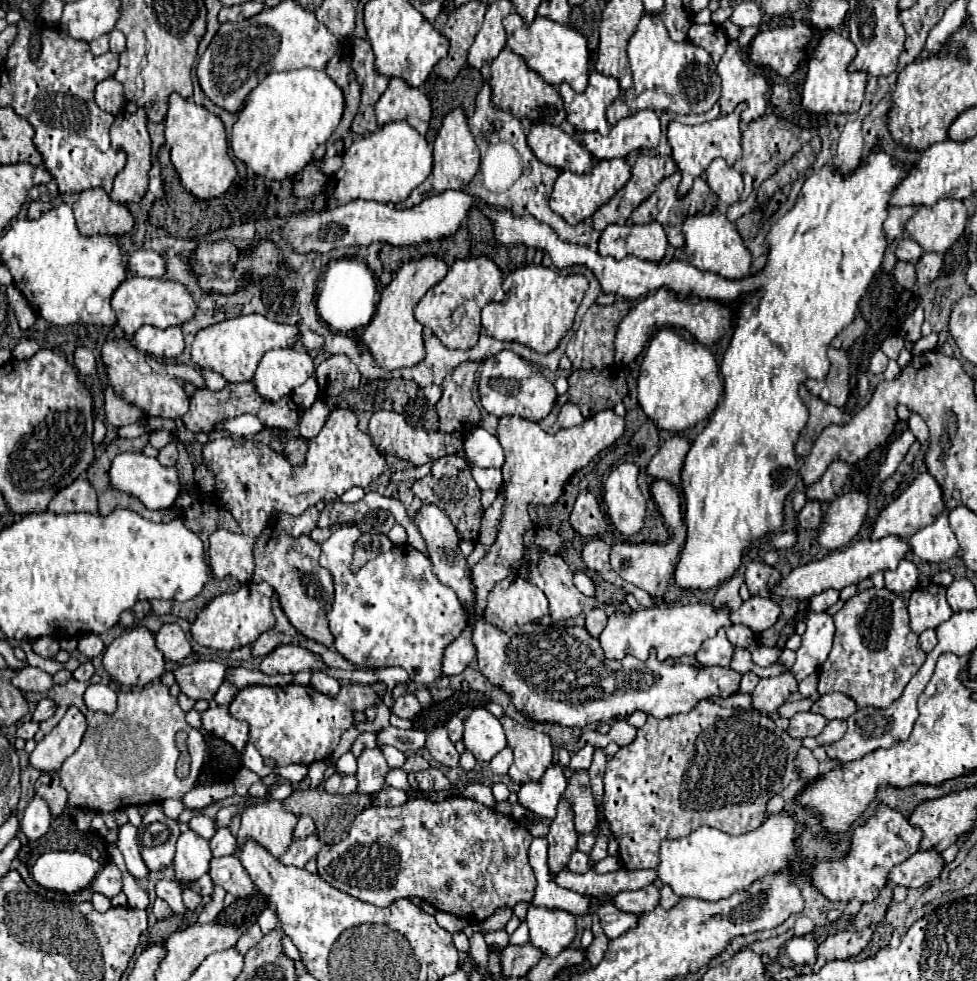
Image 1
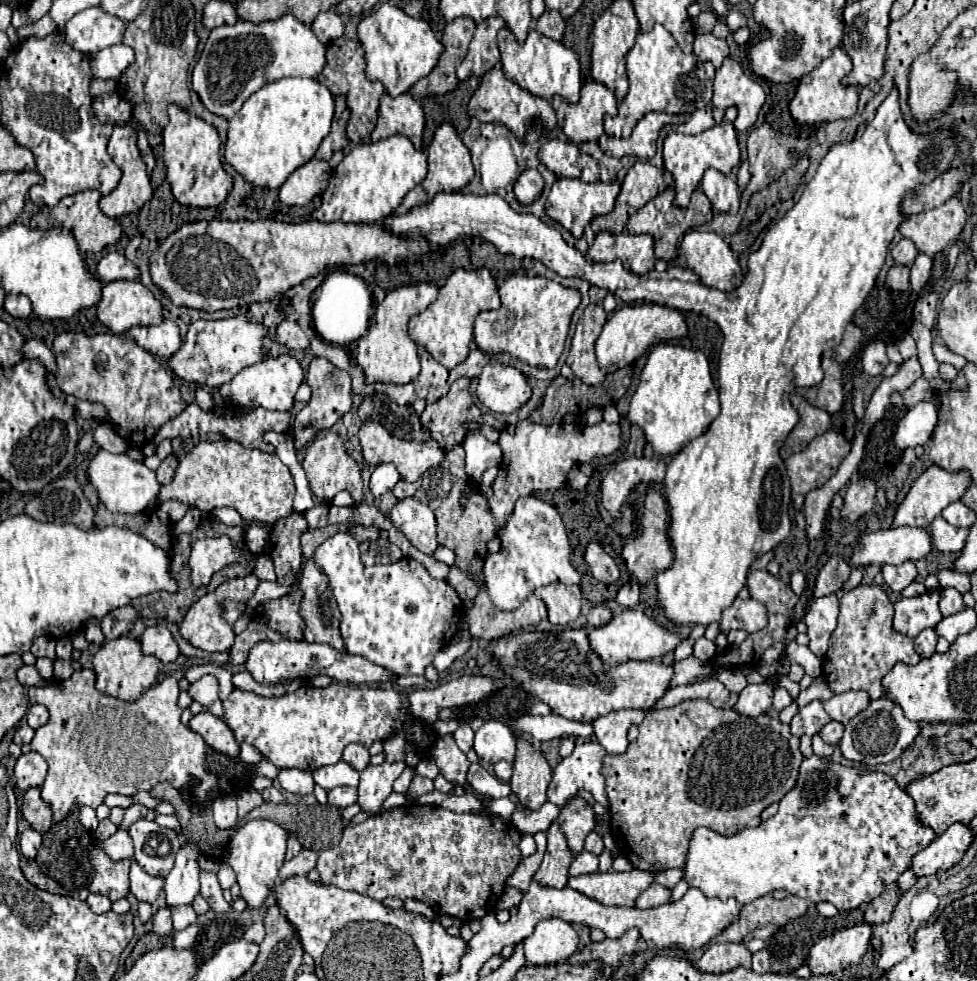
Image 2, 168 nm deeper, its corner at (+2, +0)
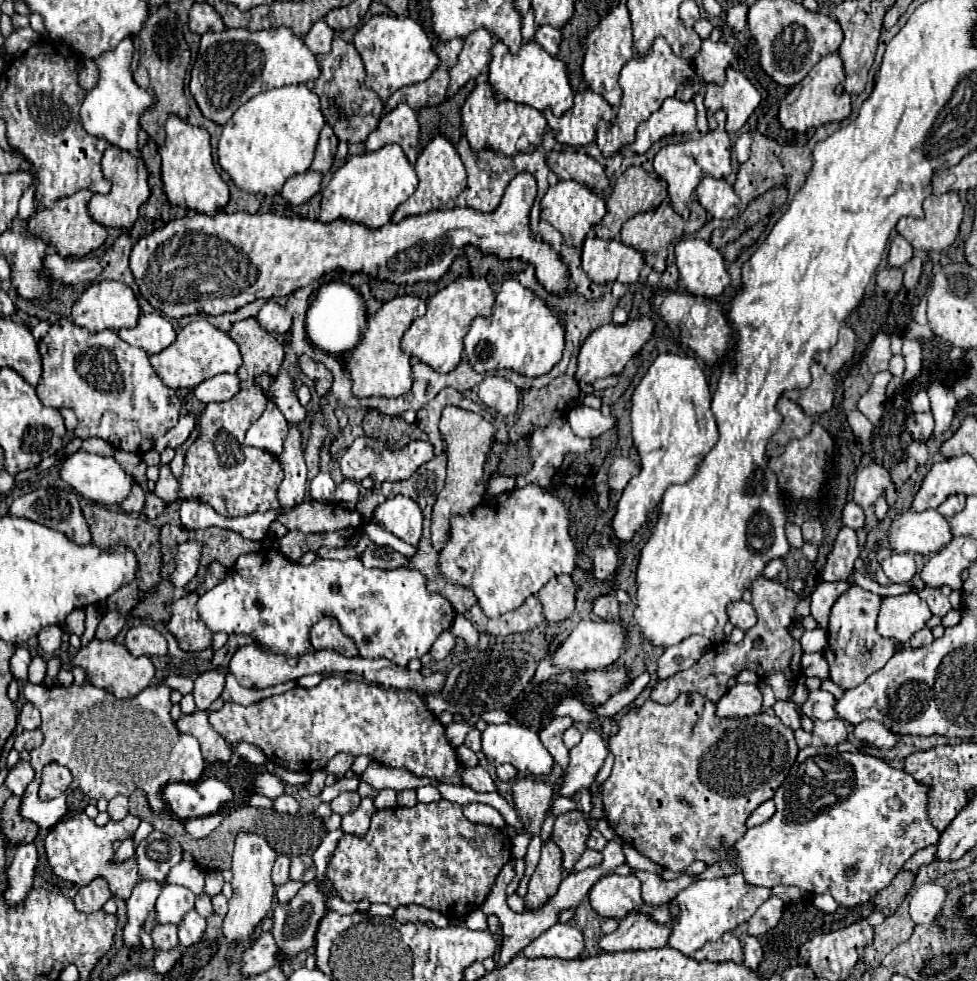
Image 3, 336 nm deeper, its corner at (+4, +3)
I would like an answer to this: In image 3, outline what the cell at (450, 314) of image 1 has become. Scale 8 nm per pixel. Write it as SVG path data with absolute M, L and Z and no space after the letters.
M458 277L448 287L440 289L434 297L428 301L428 311L414 319L408 331L402 337L402 349L418 357L422 363L430 365L438 373L452 371L464 351L464 337L468 333L468 327L474 317L490 317L494 307L494 293L486 281L486 277Z

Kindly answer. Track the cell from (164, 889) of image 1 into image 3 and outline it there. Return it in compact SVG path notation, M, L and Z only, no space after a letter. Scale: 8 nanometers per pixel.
M194 909L188 911L182 917L182 923L178 923L178 939L180 939L180 945L190 947L192 943L198 943L202 939L204 927L206 927L206 919L200 917Z

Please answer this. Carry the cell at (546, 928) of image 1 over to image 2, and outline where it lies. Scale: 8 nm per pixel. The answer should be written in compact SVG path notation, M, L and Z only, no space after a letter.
M550 918L538 922L532 936L524 940L524 954L528 964L554 964L568 960L578 948L578 934L576 930L560 920Z

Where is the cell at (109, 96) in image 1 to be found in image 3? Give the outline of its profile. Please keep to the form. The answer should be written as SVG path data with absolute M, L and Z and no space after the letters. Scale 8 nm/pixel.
M88 59L88 61L84 61L82 63L82 67L80 67L80 85L86 89L86 91L90 91L94 85L96 85L96 81L98 81L98 69L96 69L96 65L94 65L94 61L92 59Z

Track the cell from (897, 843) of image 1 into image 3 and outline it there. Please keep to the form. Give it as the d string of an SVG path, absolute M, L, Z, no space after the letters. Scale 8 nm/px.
M810 745L806 749L800 749L794 765L790 767L790 773L788 773L786 781L776 791L776 795L774 795L776 813L766 823L748 829L746 835L734 843L734 851L718 849L718 855L726 857L726 863L734 863L736 861L738 873L742 873L746 883L750 883L750 885L760 885L760 887L768 887L768 889L772 889L774 885L794 885L794 887L800 887L802 891L808 891L808 893L828 893L828 895L834 897L834 901L838 905L854 907L854 905L870 901L878 891L888 887L890 881L900 873L902 865L916 851L926 849L926 847L938 843L940 833L938 833L938 829L932 827L932 823L928 821L928 813L926 813L926 801L928 801L926 793L928 793L926 785L920 785L918 781L914 781L912 775L894 769L892 765L884 763L882 759L876 759L872 755L862 755L862 753L838 753L836 749L826 747L826 745Z

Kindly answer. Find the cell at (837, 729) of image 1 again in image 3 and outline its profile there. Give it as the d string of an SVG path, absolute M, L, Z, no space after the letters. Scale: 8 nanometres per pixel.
M830 719L830 721L814 721L814 731L812 731L824 745L838 745L846 741L846 723L842 719Z

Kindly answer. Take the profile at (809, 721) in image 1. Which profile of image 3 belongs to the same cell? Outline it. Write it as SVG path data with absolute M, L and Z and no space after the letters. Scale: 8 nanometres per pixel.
M822 689L810 691L806 703L802 705L802 715L810 717L812 721L816 721L816 719L822 719L822 721L834 719L836 717L836 713L834 713L834 695L830 695L828 691L822 691Z

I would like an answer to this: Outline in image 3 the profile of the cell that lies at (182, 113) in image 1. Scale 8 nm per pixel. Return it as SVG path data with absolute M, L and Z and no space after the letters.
M170 115L166 119L166 141L160 149L162 157L162 181L164 191L168 195L168 201L172 205L194 209L198 213L214 215L228 203L228 185L216 173L214 159L212 159L212 147L210 147L210 133L202 127L194 127L188 121Z

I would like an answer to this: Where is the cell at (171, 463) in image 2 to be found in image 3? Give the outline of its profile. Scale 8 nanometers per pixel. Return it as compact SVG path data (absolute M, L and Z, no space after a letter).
M160 465L160 477L156 481L154 493L166 503L172 503L176 501L176 491L178 491L178 479L172 475L170 465Z

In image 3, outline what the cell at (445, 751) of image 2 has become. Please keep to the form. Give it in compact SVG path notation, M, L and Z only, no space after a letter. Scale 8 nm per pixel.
M460 765L458 775L460 775L462 785L466 785L474 791L482 791L482 793L484 791L496 791L496 785L494 785L492 777L482 767L464 767L464 765Z

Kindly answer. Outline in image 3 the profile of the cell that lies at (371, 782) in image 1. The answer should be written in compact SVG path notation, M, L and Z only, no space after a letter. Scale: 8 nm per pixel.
M362 797L358 809L342 817L342 831L352 833L352 835L364 835L370 827L370 817L374 815L374 811L376 811L374 799Z

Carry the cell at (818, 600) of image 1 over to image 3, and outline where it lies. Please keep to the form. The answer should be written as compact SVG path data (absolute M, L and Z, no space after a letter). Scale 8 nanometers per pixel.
M842 527L828 555L822 579L824 581L846 581L854 573L856 559L858 559L856 531L850 527Z

